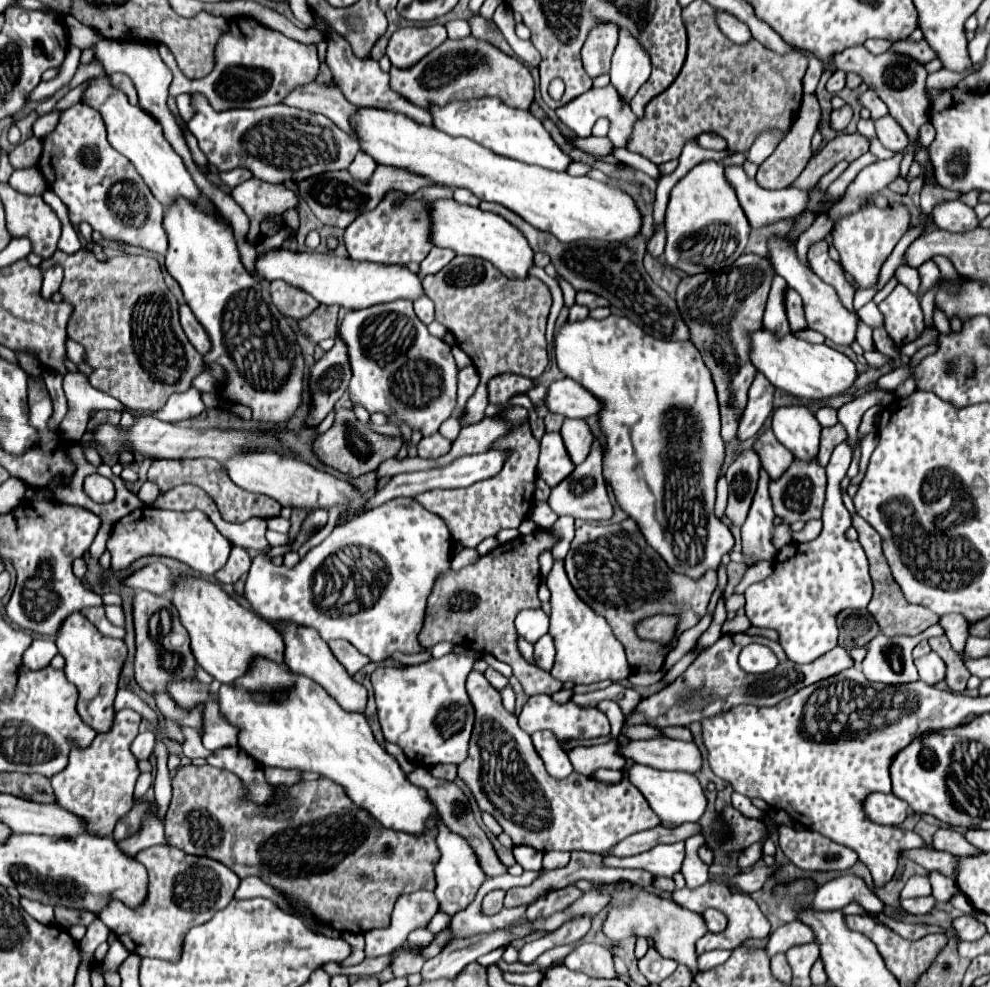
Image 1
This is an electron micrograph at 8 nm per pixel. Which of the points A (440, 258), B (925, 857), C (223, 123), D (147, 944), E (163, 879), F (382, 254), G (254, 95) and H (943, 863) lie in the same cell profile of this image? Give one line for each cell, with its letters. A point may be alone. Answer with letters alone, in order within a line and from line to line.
A
B H
C
D E
F
G

